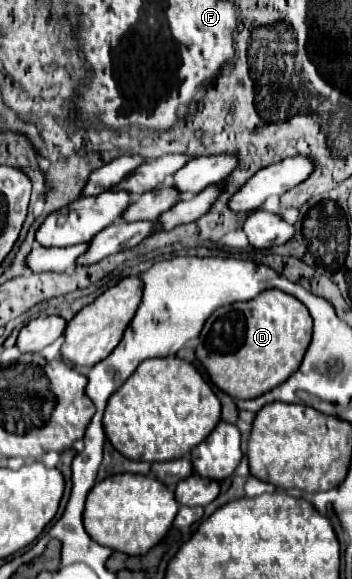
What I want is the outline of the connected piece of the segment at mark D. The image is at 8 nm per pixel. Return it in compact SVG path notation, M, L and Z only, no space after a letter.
M262 290L248 302L212 312L200 332L196 358L222 392L232 398L256 398L280 386L298 370L310 340L312 318L306 306L286 292Z

